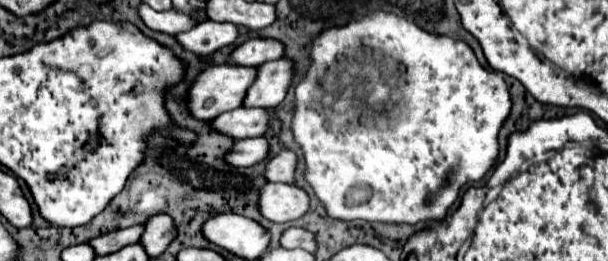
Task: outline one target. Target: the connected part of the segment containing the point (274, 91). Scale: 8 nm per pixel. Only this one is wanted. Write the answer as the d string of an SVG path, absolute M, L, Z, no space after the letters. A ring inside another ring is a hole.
M279 58L265 62L257 68L255 82L249 86L243 106L245 108L275 108L287 94L293 78L293 62Z

